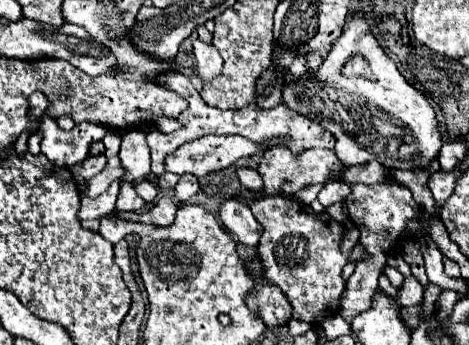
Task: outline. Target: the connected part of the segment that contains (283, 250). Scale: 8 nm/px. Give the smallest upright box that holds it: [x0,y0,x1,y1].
[250,196,367,324]

